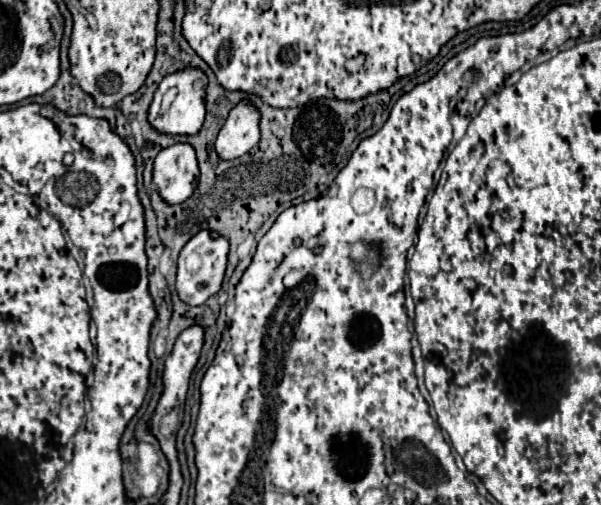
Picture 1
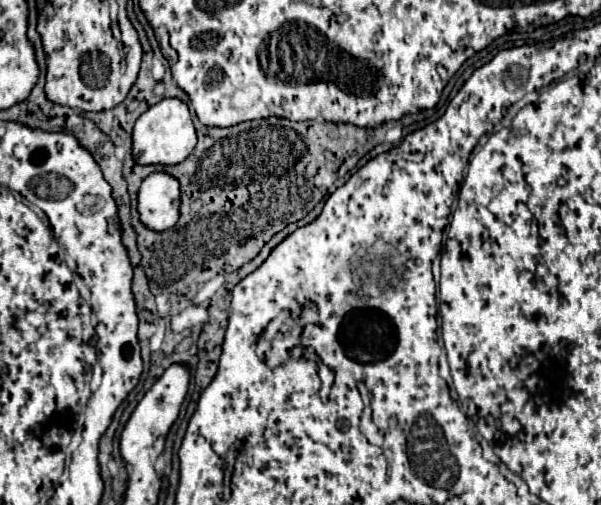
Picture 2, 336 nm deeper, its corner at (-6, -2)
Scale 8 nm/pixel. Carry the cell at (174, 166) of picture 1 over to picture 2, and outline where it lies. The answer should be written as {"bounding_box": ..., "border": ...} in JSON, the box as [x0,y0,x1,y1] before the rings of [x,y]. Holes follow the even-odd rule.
{"bounding_box":[138,171,180,231],"border":[[[164,171],[148,175],[140,185],[138,211],[140,221],[154,231],[166,231],[174,227],[180,211],[178,179]]]}

